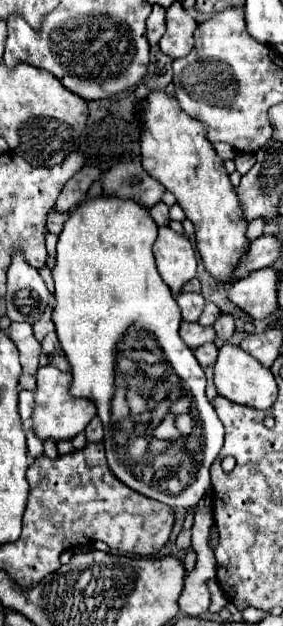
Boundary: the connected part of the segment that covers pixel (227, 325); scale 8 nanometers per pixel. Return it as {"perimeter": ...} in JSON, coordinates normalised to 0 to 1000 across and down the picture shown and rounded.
{"perimeter":[[[781,500],[753,522],[760,522],[760,529],[767,529],[767,538],[774,538],[774,542],[795,542],[795,545],[802,545],[802,542],[823,535],[823,529],[830,529],[830,516],[823,516],[823,506],[816,506],[809,500]]]}

